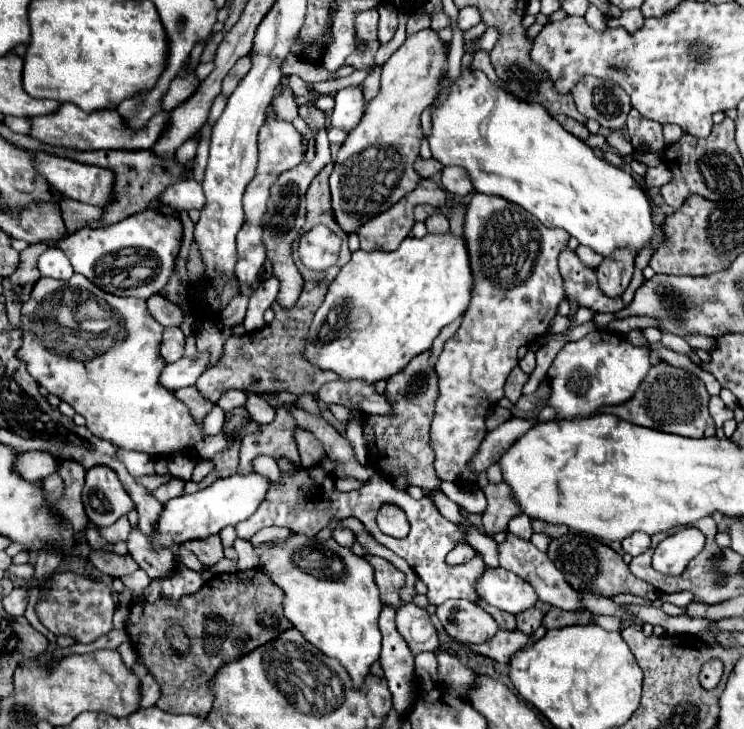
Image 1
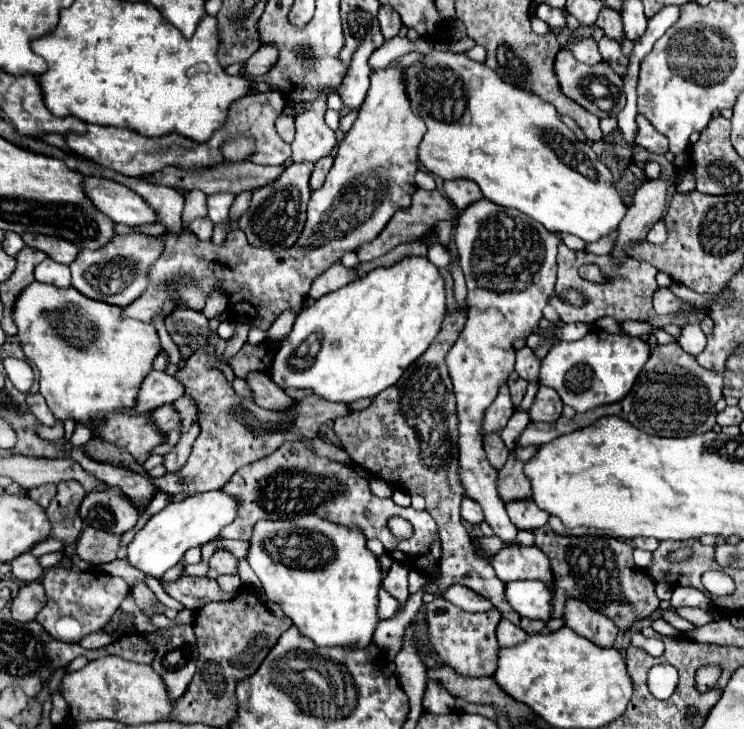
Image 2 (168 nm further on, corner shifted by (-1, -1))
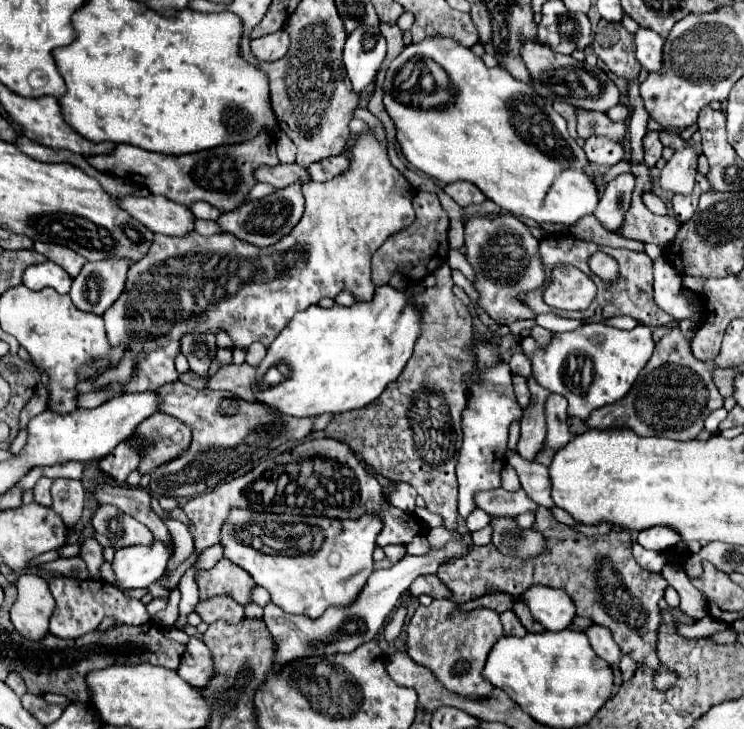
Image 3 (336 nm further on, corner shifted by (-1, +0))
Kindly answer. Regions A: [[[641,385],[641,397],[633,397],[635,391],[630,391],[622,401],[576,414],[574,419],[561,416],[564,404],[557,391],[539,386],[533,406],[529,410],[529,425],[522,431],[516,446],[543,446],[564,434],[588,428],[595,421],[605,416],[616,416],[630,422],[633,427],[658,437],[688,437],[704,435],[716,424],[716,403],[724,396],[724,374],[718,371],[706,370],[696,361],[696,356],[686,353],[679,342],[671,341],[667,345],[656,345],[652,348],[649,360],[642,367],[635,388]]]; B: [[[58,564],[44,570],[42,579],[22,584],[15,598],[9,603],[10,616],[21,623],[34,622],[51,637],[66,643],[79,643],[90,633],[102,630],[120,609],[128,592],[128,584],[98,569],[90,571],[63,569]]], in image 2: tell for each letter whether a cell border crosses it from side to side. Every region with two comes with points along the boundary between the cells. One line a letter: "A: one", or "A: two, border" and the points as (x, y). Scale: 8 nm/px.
A: two, border (561, 416), (551, 422), (530, 422)
B: two, border (40, 580), (39, 582), (46, 595), (46, 603), (36, 615), (35, 620)

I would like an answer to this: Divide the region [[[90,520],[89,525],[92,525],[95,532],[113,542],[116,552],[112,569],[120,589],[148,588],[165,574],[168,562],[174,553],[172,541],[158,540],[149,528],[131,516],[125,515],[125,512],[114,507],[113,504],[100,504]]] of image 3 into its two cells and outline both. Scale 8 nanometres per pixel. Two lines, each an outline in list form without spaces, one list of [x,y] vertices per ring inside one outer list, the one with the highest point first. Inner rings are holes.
[[[100,504],[89,525],[93,530],[109,538],[114,550],[135,544],[152,543],[154,536],[141,522],[134,520],[113,504]]]
[[[154,537],[152,543],[119,548],[112,561],[116,583],[120,589],[148,588],[157,582],[174,553],[172,541]]]

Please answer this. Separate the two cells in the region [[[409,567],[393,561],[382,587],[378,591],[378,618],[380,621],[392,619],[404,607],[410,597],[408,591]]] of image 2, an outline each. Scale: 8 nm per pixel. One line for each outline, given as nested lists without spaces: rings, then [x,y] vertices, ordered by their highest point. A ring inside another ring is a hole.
[[[394,560],[386,574],[387,576],[383,580],[381,588],[390,593],[395,599],[406,603],[410,597],[408,591],[408,573],[409,567],[407,565]]]
[[[380,588],[378,591],[379,604],[378,604],[378,618],[380,621],[392,619],[404,607],[404,603],[400,602],[390,593]]]

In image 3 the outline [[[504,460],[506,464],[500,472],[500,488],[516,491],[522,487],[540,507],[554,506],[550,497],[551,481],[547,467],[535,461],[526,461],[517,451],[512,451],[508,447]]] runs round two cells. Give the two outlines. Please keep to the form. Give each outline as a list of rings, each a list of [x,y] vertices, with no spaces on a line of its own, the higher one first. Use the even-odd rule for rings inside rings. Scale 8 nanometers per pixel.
[[[506,447],[504,460],[515,468],[520,487],[530,495],[531,500],[540,504],[540,507],[554,506],[550,497],[551,481],[547,467],[535,461],[526,461],[517,451],[512,451],[508,447]]]
[[[508,463],[504,464],[504,467],[500,472],[500,478],[500,488],[508,491],[516,491],[517,489],[520,489],[520,481],[517,472],[515,468]]]

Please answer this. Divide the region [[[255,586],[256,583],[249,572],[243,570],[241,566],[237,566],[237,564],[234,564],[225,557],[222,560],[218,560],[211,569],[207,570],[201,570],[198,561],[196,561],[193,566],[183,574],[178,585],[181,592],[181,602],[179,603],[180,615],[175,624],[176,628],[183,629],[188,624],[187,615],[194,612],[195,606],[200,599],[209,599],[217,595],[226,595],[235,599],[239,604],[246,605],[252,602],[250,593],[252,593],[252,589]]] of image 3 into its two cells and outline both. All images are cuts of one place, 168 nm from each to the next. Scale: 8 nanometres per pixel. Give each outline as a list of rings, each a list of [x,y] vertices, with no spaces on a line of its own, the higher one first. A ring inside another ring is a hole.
[[[225,557],[218,560],[211,569],[198,571],[196,580],[200,599],[226,595],[241,605],[252,602],[250,593],[256,586],[249,572]]]
[[[196,561],[193,566],[191,566],[189,570],[183,574],[179,582],[178,587],[181,592],[181,602],[179,603],[180,615],[175,624],[178,629],[183,629],[188,624],[187,615],[194,612],[195,606],[200,600],[200,593],[198,591],[198,584],[196,580],[198,571],[200,570],[198,561]]]

